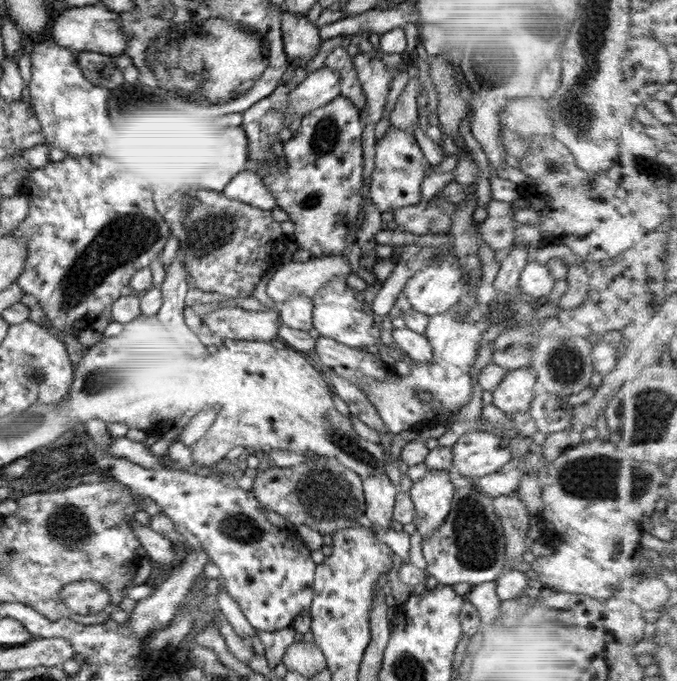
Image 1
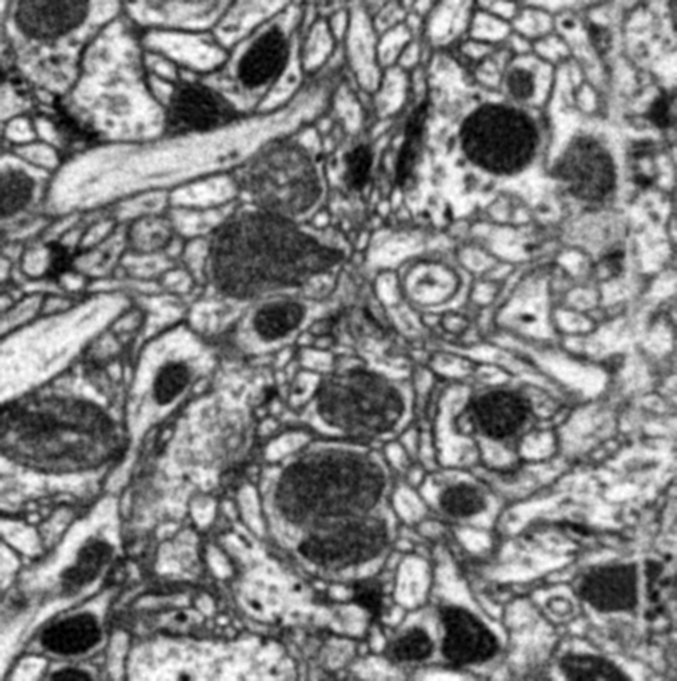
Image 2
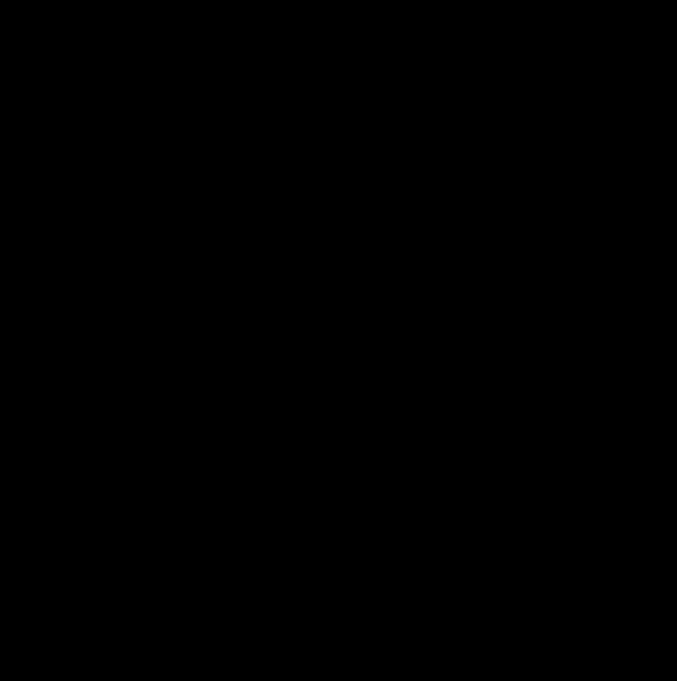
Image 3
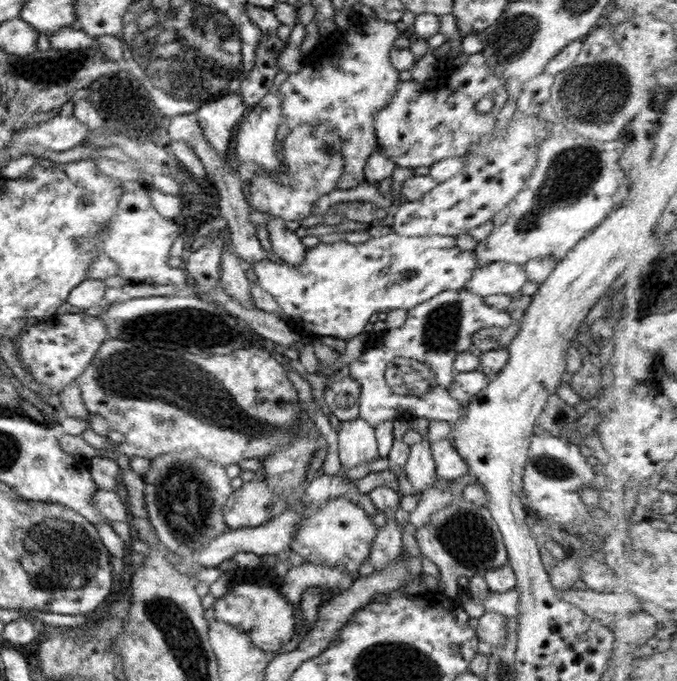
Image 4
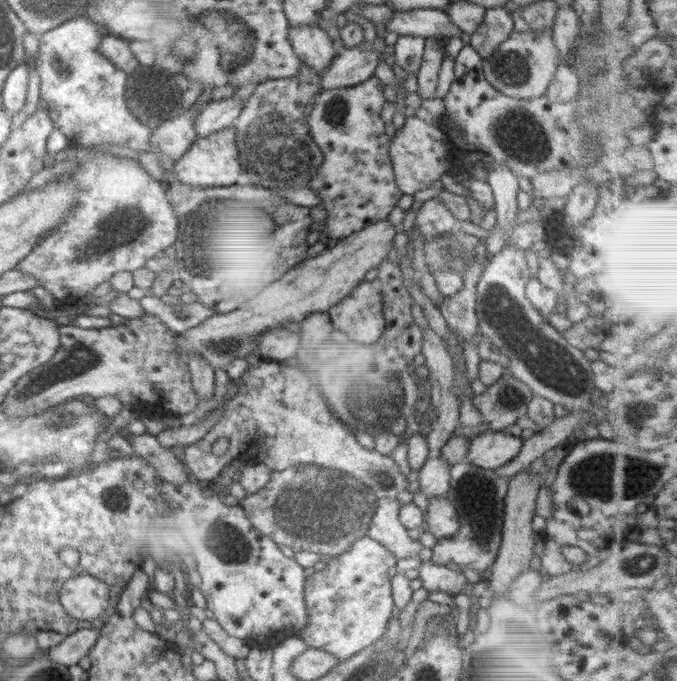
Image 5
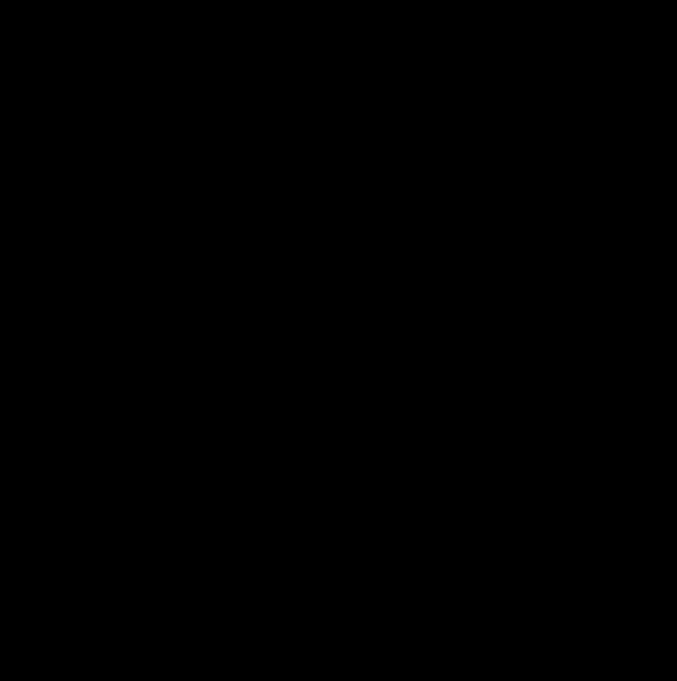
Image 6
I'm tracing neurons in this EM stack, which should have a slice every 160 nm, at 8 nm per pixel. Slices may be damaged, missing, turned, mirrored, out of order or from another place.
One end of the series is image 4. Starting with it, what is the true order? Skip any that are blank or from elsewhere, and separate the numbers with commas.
4, 1, 5, 2

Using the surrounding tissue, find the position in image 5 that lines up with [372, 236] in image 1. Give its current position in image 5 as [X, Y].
[388, 215]

